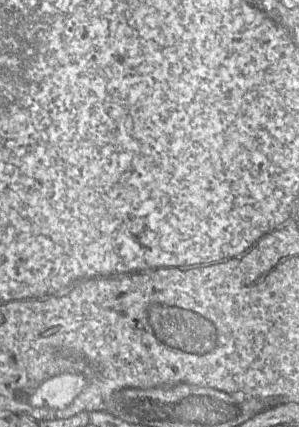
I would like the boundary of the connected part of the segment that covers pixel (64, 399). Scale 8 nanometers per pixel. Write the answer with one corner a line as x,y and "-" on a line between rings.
62,373
42,384
34,394
34,406
55,403
56,408
69,406
87,384
81,374

